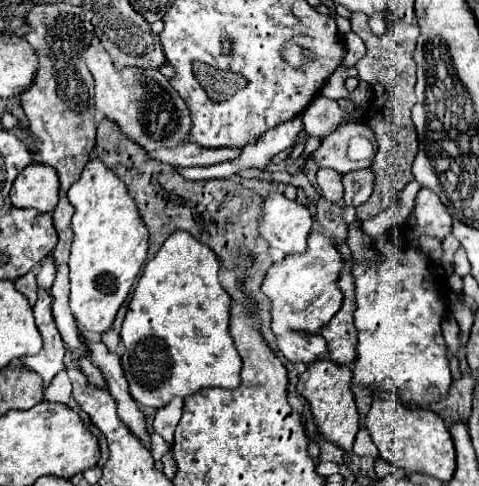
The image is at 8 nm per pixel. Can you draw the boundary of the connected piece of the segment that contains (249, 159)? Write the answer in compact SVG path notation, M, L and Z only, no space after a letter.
M297 116L297 120L279 124L277 128L271 128L269 132L265 132L259 138L255 138L253 142L249 142L245 148L241 148L239 156L233 160L227 160L227 162L221 162L215 166L205 166L205 168L179 168L177 166L177 170L185 178L191 178L191 180L233 178L241 170L247 170L247 168L263 170L265 166L269 166L273 156L287 150L295 142L295 136L301 128L303 128L303 122L301 122L301 116Z

